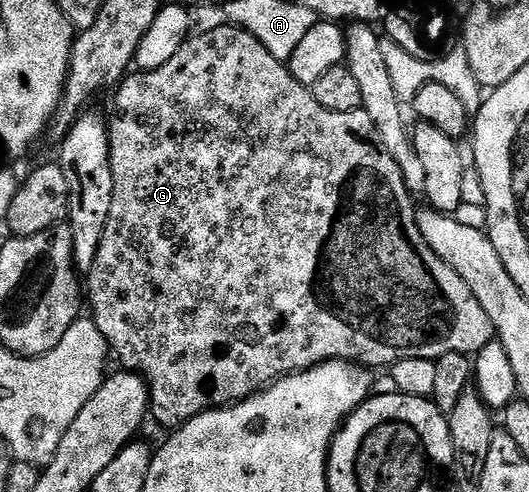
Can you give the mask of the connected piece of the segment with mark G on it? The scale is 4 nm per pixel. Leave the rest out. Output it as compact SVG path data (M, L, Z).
M228 23L217 27L215 31L207 34L190 36L185 46L175 54L163 67L150 69L148 71L133 71L126 76L120 85L116 86L117 98L113 101L113 118L108 118L109 127L109 166L113 172L113 194L111 195L111 215L107 219L107 227L103 231L103 239L99 243L99 255L95 255L93 269L87 274L87 305L93 308L91 320L97 324L99 331L109 343L114 358L122 361L126 370L140 373L149 382L149 396L151 398L151 417L157 420L165 428L172 431L186 425L191 419L195 419L200 413L209 409L223 409L245 401L269 388L274 381L281 380L291 373L302 373L305 369L314 369L325 361L352 361L358 365L374 367L373 365L385 365L391 367L397 361L403 359L423 359L424 361L436 362L437 358L452 353L468 353L475 355L487 343L494 340L495 332L491 319L483 311L479 300L471 293L467 283L457 274L452 267L439 257L428 246L417 222L418 206L413 206L414 194L410 193L405 186L405 180L401 174L399 163L391 159L391 151L383 147L383 139L379 131L375 131L375 123L371 115L363 108L355 111L327 111L327 107L319 107L310 86L299 83L291 75L286 62L275 59L255 35L251 35L246 29L239 29L236 25Z

